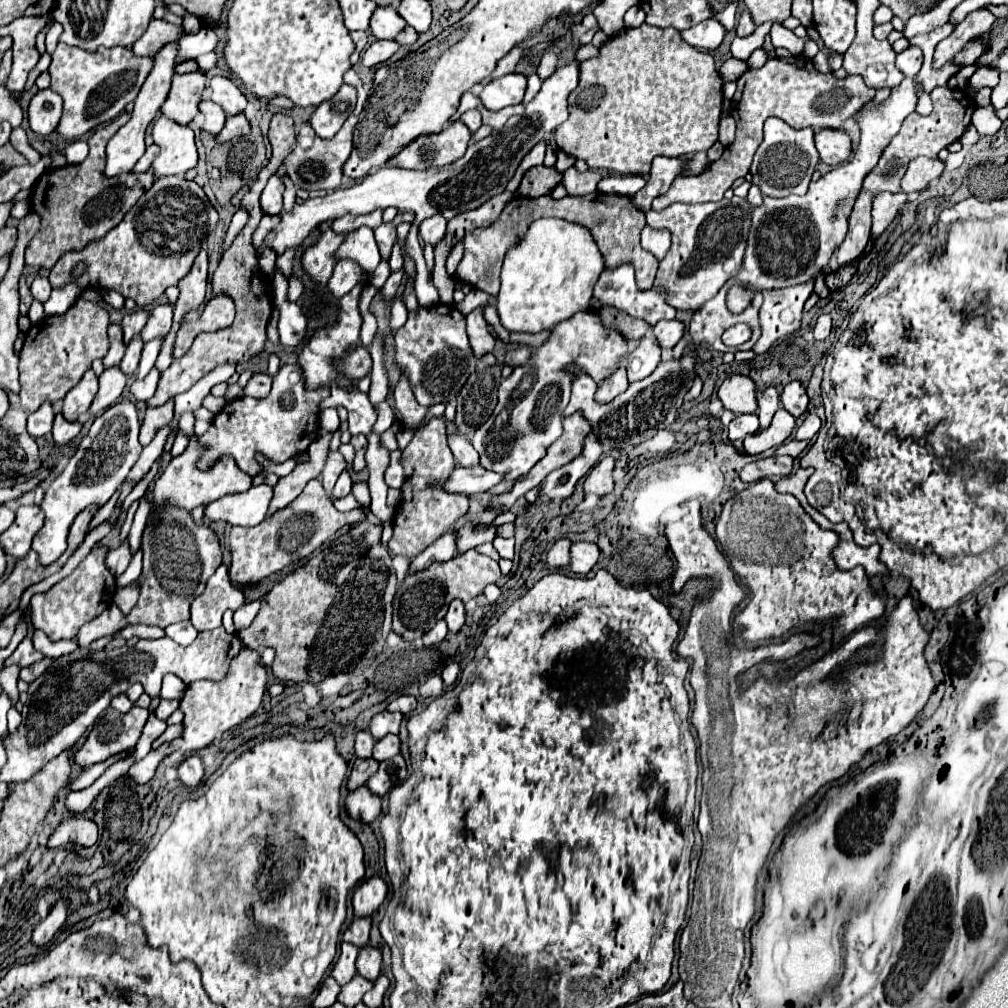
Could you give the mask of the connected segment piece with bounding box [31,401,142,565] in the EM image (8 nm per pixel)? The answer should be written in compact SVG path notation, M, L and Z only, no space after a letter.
M120 401L96 417L90 431L82 437L76 453L70 457L64 471L50 483L40 503L40 509L44 511L44 525L36 533L31 545L31 549L38 553L40 565L54 563L66 551L68 529L82 509L88 505L102 507L122 485L142 453L138 443L138 429L138 411L130 401Z

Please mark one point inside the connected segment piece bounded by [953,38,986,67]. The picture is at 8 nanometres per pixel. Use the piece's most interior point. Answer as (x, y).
(972, 50)

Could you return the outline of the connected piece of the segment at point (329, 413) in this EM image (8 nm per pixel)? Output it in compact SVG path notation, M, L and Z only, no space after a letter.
M324 409L324 411L320 413L320 427L322 427L324 431L330 431L330 433L340 427L340 419L338 419L336 409Z

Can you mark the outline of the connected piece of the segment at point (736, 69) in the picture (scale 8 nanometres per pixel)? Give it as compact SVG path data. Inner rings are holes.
M724 61L724 65L720 67L720 77L724 83L728 81L736 81L748 67L746 65L730 65L730 61Z

